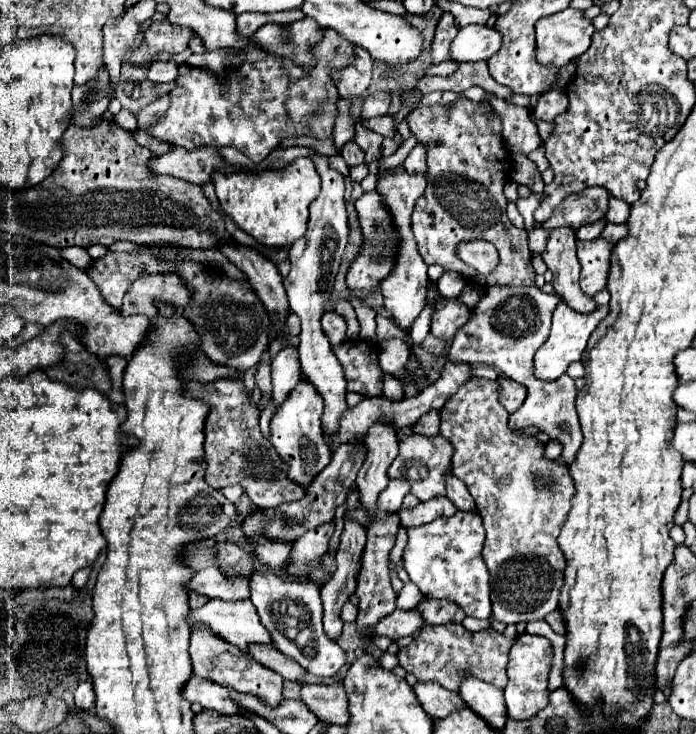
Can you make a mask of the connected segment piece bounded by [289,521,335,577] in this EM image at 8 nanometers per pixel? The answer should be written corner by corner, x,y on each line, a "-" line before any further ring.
329,521
329,523
323,523
307,533
303,533
295,545
293,545
293,551
291,551
291,573
295,577
295,573
301,573
305,575
307,573
307,565
315,559
321,559
327,549
329,549
329,539
335,531
335,521

